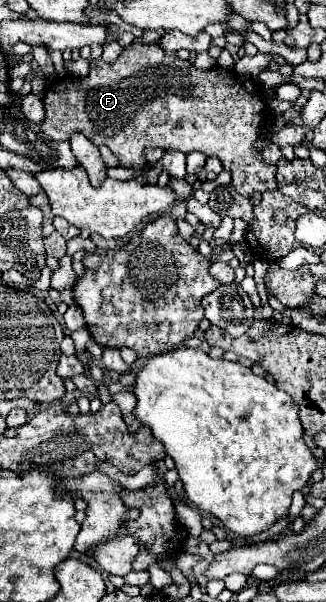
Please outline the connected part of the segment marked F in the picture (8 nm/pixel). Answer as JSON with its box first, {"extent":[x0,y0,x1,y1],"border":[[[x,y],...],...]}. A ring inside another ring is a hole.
{"extent":[40,41,278,197],"border":[[[134,41],[132,45],[128,45],[128,47],[122,49],[120,57],[118,57],[114,63],[106,63],[106,61],[102,61],[102,59],[92,61],[90,73],[88,73],[84,79],[72,77],[72,75],[66,75],[66,77],[56,79],[56,81],[48,87],[48,91],[46,91],[46,95],[42,97],[42,101],[44,101],[44,107],[46,107],[46,119],[44,119],[44,123],[40,123],[40,127],[44,129],[44,133],[48,133],[48,135],[50,135],[52,139],[56,139],[56,141],[70,139],[70,135],[76,133],[76,131],[84,133],[94,145],[106,145],[106,147],[110,147],[110,151],[120,157],[120,165],[135,167],[137,173],[136,178],[143,183],[147,183],[147,181],[145,171],[142,171],[146,166],[146,159],[144,159],[142,149],[144,149],[144,147],[160,147],[160,149],[164,149],[164,151],[168,151],[168,149],[176,149],[176,151],[182,151],[182,153],[202,151],[202,153],[208,155],[208,157],[218,157],[220,163],[222,163],[222,167],[232,175],[232,183],[234,183],[236,191],[242,193],[244,197],[250,197],[254,191],[264,193],[264,191],[268,191],[268,189],[278,189],[278,183],[276,183],[276,165],[264,163],[262,155],[252,149],[252,143],[260,137],[260,131],[268,125],[268,117],[264,115],[264,113],[266,113],[266,105],[264,105],[261,90],[257,84],[254,85],[252,79],[240,77],[240,75],[236,75],[234,71],[222,69],[222,67],[214,67],[214,69],[208,69],[208,71],[200,71],[200,69],[196,69],[196,67],[192,65],[192,61],[182,61],[182,59],[178,59],[174,53],[164,53],[156,43],[146,45],[146,43]]]}

